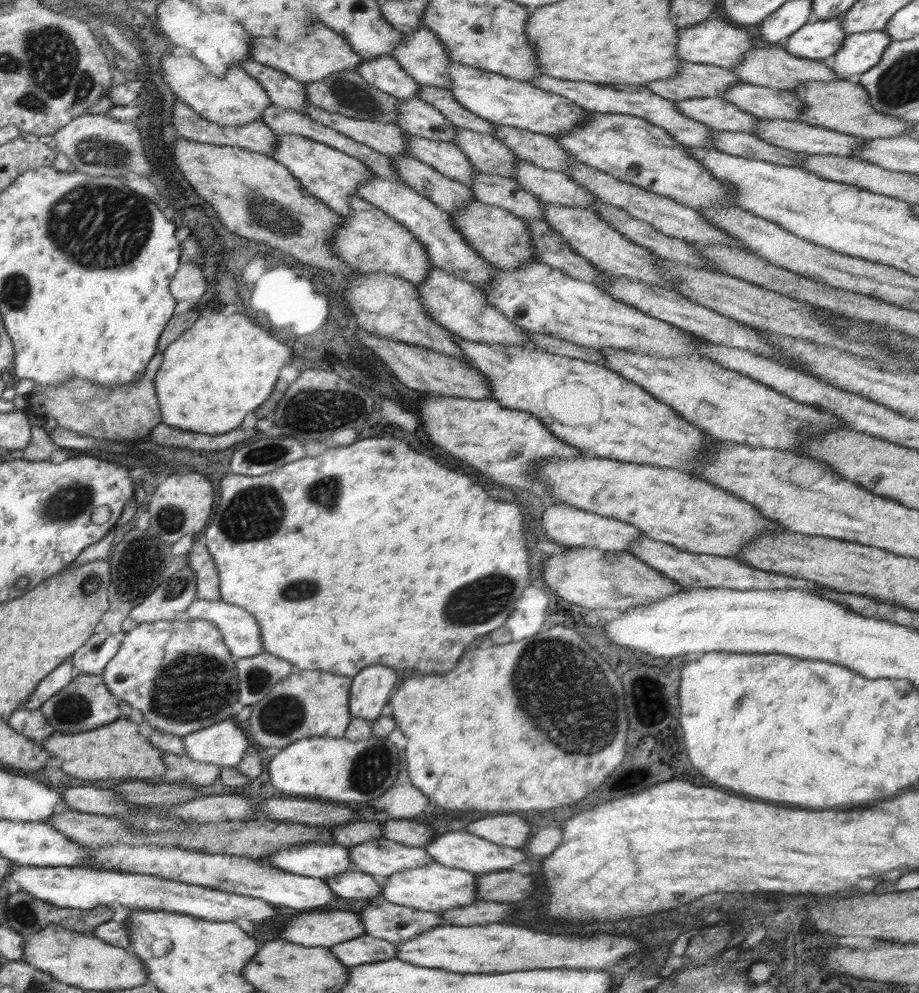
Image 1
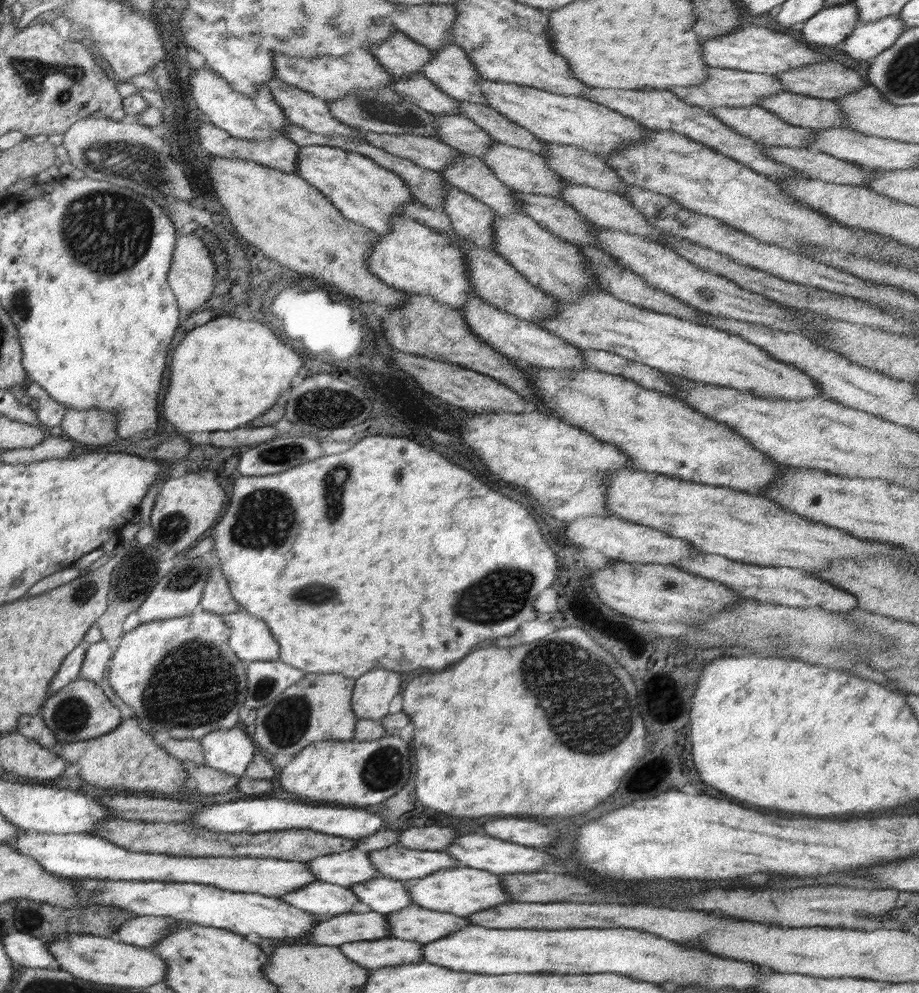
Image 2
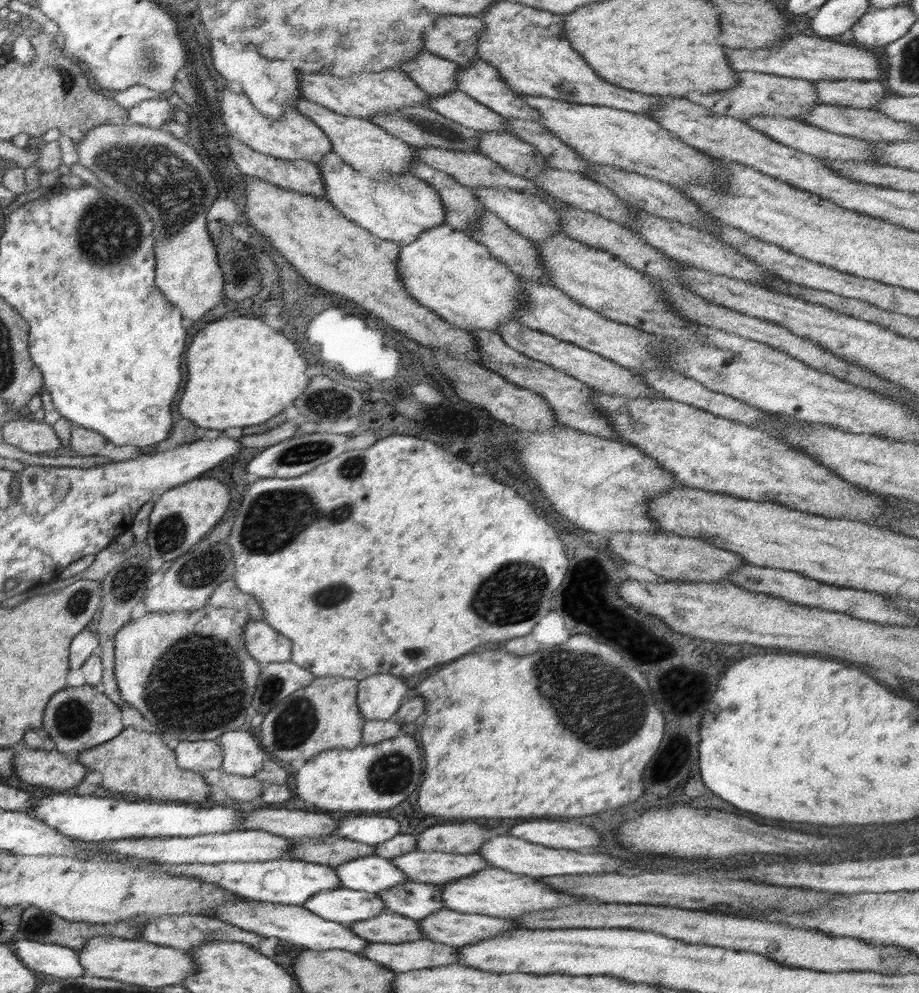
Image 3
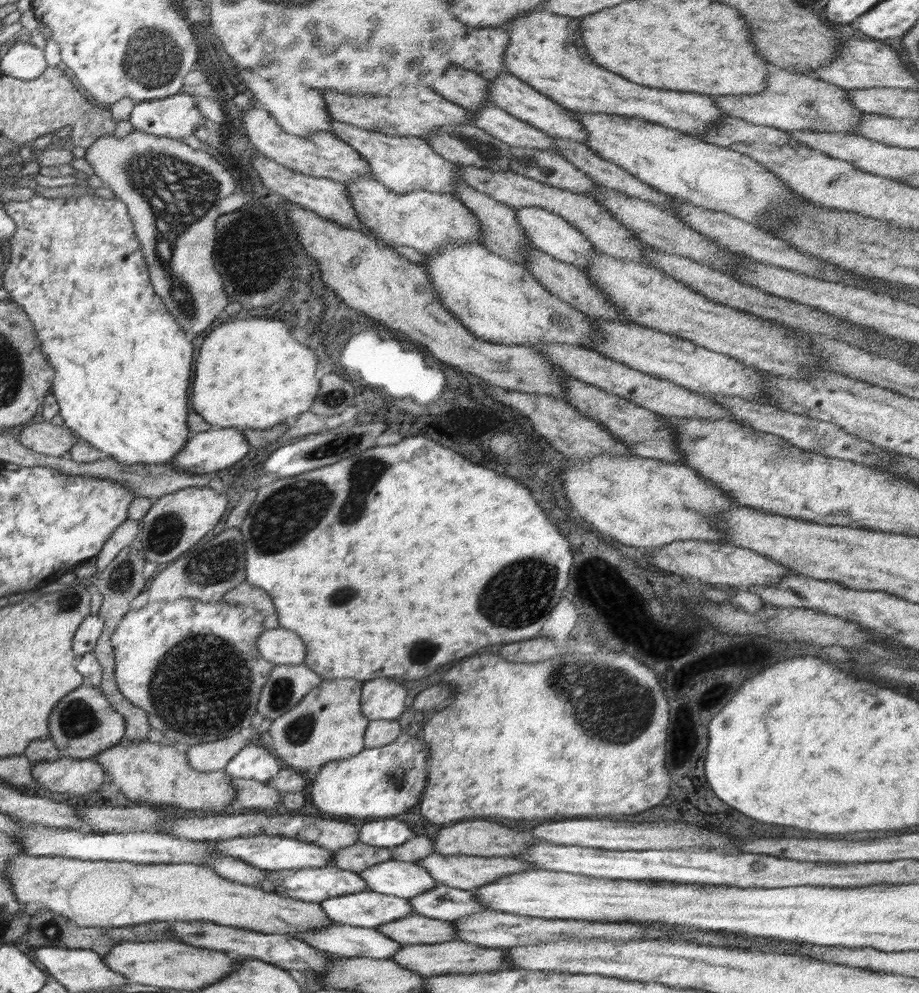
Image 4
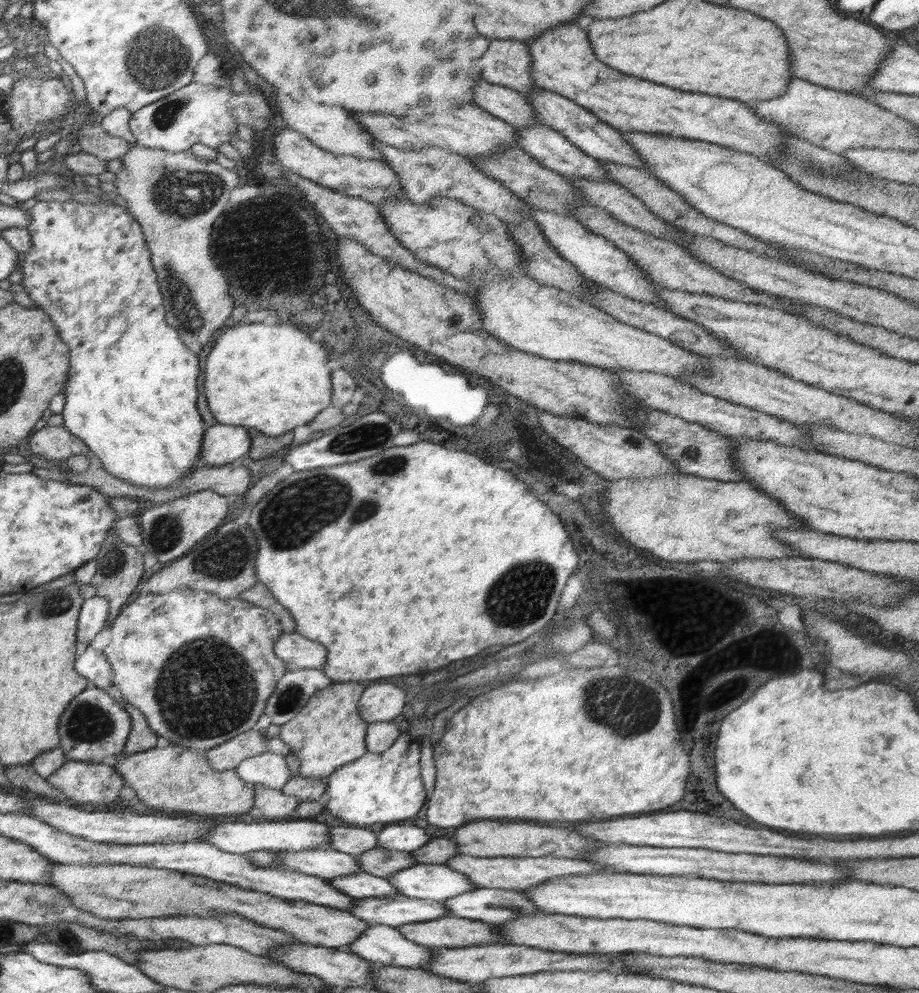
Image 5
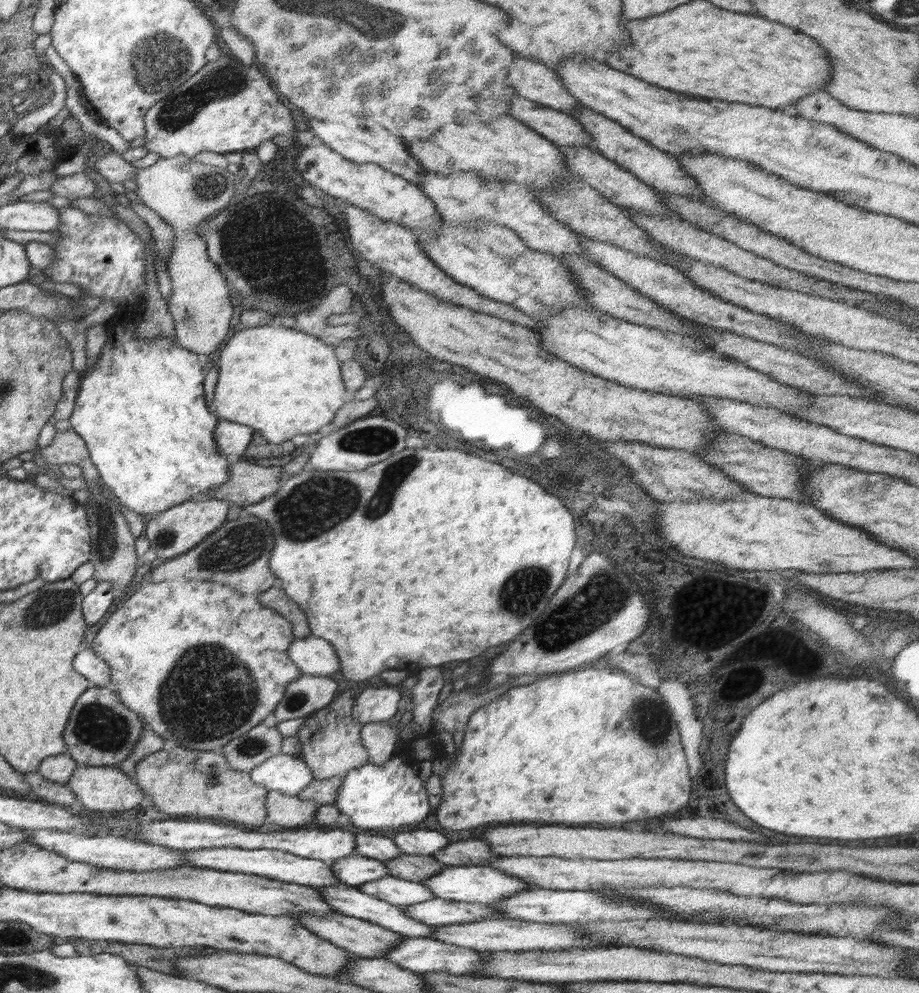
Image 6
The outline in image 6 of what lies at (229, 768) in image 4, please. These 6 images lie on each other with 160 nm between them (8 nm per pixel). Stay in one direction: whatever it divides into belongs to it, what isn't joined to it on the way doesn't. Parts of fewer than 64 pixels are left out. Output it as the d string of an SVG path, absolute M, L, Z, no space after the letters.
M283 753L256 765L249 773L252 783L294 797L314 779L302 759Z

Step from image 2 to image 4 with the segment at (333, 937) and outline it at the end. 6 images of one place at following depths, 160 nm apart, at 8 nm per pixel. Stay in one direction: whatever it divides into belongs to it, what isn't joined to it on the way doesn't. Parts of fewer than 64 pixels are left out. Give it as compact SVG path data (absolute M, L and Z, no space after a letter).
M408 915L377 926L377 931L404 945L432 944L459 940L453 921Z

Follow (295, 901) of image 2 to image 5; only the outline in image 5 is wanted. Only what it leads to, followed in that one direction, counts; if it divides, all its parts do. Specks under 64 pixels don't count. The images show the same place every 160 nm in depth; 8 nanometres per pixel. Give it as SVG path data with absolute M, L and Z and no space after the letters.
M404 895L356 899L355 905L348 911L370 925L390 927L451 916L442 900L410 898Z

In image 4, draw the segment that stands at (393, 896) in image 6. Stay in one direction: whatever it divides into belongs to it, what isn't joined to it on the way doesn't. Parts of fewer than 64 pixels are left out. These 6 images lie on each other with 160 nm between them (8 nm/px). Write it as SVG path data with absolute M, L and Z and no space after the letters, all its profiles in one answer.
M334 866L324 868L304 868L304 870L268 870L267 879L258 886L260 889L278 893L280 896L297 898L304 902L322 902L324 899L345 894L354 894L367 890L364 879L360 874L350 870L341 870Z

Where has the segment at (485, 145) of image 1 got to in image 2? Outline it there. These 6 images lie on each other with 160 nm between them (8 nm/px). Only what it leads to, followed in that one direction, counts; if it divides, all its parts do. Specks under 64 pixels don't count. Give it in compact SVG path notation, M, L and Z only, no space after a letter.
M492 143L491 147L488 147L488 150L481 156L481 161L490 168L500 182L520 192L559 198L563 186L570 183L555 170L552 170L540 154L504 143Z

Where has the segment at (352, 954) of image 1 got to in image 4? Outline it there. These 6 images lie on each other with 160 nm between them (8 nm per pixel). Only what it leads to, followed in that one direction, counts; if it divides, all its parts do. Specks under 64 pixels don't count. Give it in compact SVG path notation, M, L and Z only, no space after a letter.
M460 940L432 944L402 945L396 951L396 954L391 956L391 959L400 966L416 972L423 977L516 969L511 966L505 949L488 948Z

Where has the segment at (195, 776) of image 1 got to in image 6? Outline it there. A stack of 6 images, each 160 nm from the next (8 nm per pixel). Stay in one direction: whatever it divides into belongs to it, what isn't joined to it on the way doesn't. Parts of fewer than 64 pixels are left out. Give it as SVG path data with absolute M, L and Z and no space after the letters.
M272 790L267 798L266 820L258 825L258 832L274 828L300 829L311 826L311 820L319 807L310 800L300 800L294 796Z

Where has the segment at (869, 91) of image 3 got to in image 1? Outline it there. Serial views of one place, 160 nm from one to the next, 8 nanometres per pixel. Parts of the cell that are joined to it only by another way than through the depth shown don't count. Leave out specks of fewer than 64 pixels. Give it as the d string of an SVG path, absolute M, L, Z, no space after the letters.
M759 48L745 52L741 61L736 63L731 71L744 83L767 86L787 91L794 90L802 83L812 81L831 81L839 79L834 67L830 68L822 60L800 58L781 48Z

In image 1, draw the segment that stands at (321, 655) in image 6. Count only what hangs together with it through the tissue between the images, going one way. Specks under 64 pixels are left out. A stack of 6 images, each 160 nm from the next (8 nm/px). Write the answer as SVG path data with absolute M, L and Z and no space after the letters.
M220 600L192 602L179 618L182 621L204 619L213 622L223 633L223 641L237 658L263 653L262 634L256 619L244 607Z

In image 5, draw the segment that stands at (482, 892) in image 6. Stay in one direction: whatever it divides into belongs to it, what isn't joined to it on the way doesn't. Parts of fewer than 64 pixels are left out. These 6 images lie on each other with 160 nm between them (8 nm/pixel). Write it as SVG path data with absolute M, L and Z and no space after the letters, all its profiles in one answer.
M417 864L385 879L397 888L400 895L438 901L480 887L446 864Z

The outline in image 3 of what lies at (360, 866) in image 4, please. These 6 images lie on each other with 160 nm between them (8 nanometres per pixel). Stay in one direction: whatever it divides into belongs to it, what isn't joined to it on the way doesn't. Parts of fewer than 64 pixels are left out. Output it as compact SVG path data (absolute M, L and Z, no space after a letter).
M338 835L286 837L291 842L289 856L308 863L338 868L344 862L375 854L374 845L340 838Z

